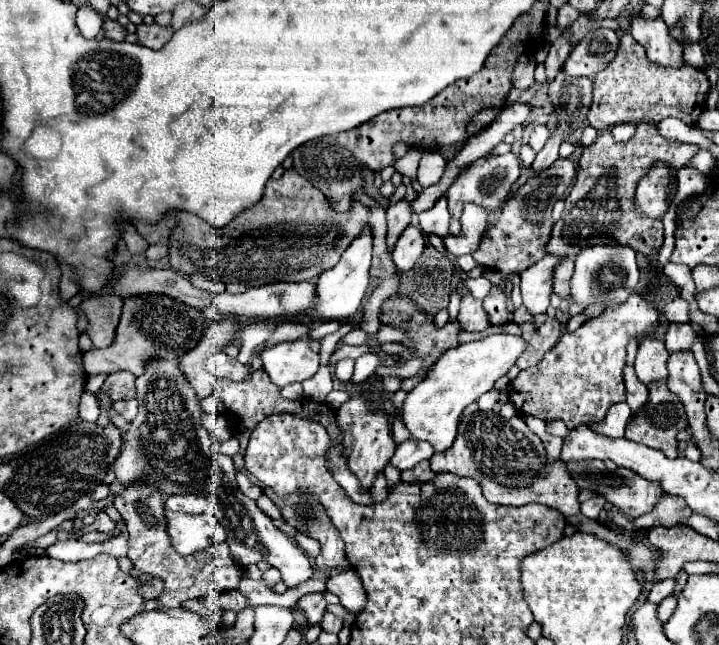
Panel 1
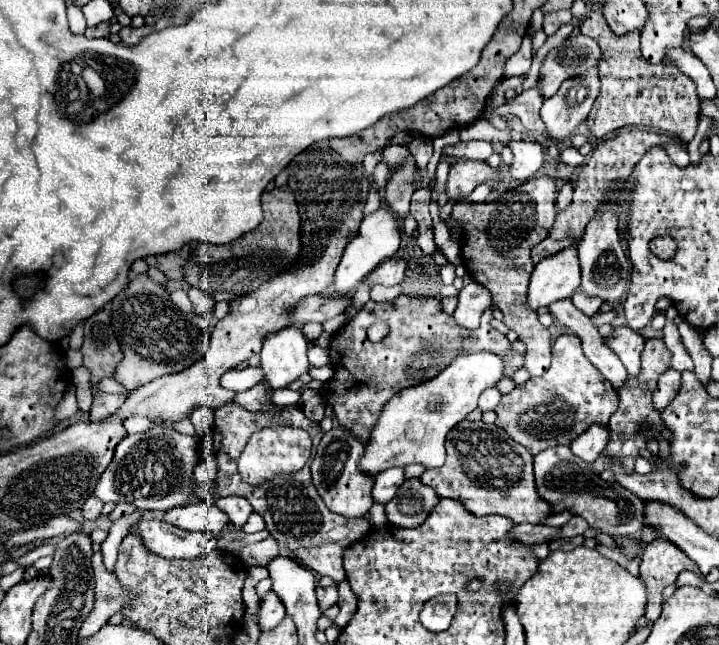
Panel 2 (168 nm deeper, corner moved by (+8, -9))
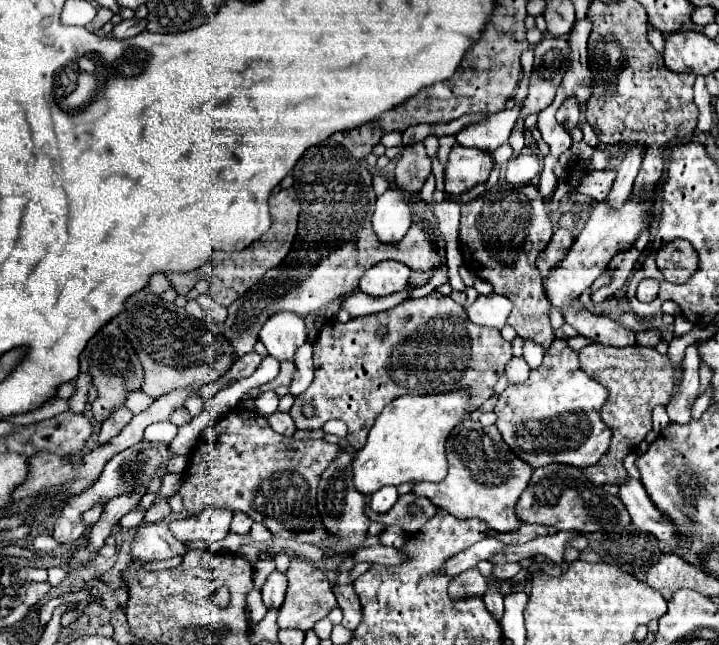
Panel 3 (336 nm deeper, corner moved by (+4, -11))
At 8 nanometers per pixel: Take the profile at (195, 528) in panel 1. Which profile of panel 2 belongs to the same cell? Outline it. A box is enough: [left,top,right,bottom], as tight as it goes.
[136,518,218,560]

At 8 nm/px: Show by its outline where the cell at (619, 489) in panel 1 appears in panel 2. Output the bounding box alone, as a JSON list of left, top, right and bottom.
[534,446,644,536]

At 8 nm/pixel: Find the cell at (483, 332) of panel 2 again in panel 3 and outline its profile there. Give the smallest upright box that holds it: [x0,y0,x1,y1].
[290,292,512,450]

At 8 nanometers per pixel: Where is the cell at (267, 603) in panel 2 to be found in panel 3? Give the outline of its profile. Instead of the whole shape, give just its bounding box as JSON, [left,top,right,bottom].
[262,570,286,608]

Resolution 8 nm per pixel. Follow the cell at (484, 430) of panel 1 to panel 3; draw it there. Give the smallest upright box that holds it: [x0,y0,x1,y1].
[412,430,532,532]

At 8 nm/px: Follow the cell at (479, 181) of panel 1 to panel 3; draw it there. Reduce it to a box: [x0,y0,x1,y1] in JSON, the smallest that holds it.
[444,142,492,196]

